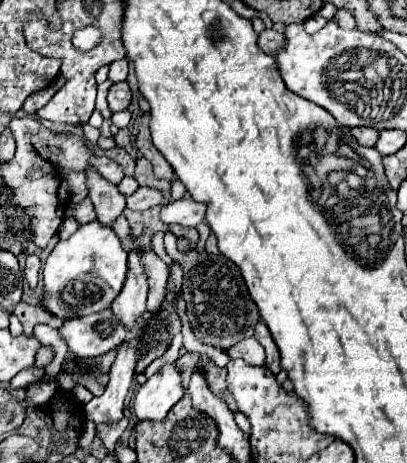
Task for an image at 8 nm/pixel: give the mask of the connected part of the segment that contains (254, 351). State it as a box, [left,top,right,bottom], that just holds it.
[224,338,266,366]

